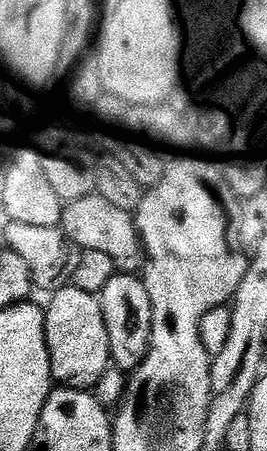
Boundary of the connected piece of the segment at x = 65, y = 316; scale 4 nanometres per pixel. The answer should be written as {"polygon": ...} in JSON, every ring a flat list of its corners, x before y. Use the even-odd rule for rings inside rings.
{"polygon":[[60,293,43,308,46,367,51,378,64,389,92,389,106,370,106,343,97,320,84,308,81,296],[96,322,96,323,95,323],[104,342,104,343,103,343]]}

